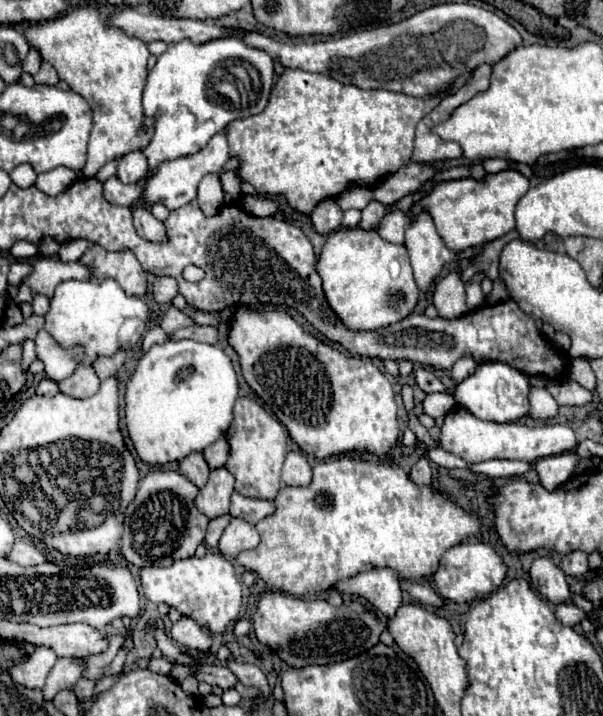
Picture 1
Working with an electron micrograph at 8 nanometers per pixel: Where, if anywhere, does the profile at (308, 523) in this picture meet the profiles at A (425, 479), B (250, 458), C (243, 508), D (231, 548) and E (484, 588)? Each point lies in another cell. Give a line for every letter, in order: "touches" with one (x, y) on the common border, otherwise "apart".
A: touches (418, 485)
B: touches (278, 493)
C: touches (269, 514)
D: touches (251, 548)
E: touches (445, 551)

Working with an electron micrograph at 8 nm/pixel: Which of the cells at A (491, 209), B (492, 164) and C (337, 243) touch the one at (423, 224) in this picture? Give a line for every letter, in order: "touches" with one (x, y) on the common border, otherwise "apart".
A: touches (435, 228)
B: apart
C: touches (412, 269)

